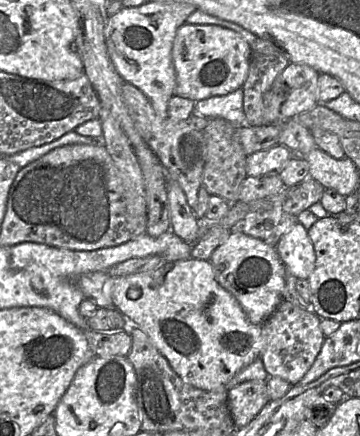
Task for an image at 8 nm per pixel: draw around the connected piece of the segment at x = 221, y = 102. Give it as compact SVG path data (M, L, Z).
M239 88L231 93L202 99L195 103L192 115L210 118L223 118L235 128L247 127L248 121L243 109L244 93Z

